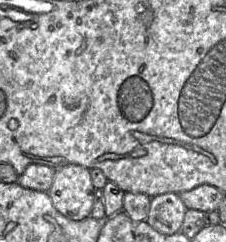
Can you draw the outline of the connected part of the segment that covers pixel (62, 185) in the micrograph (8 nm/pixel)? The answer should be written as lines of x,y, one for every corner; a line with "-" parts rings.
75,164
56,168
48,194
66,218
79,221
89,217
95,195
90,170

